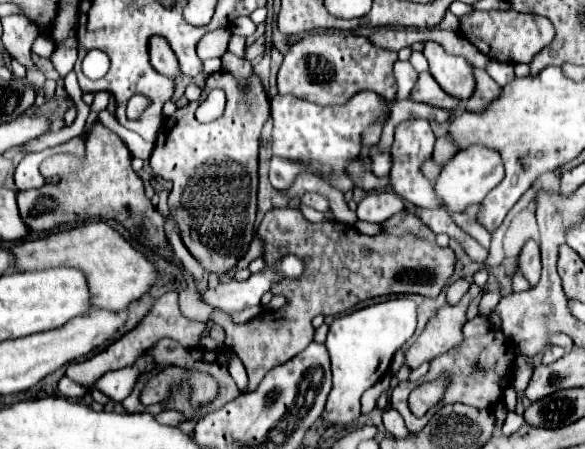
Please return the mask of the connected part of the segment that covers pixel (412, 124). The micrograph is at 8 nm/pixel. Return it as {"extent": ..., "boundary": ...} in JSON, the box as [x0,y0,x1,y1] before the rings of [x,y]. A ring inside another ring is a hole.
{"extent":[391,117,445,209],"boundary":[[[411,117],[411,119],[405,119],[403,123],[399,123],[397,129],[395,129],[395,141],[393,141],[393,147],[391,147],[391,153],[393,153],[391,187],[393,187],[393,191],[399,197],[411,201],[417,207],[425,207],[425,209],[445,209],[439,203],[439,197],[435,195],[433,185],[419,171],[421,163],[433,153],[433,145],[435,145],[435,135],[433,135],[431,125],[429,125],[427,119]]]}

